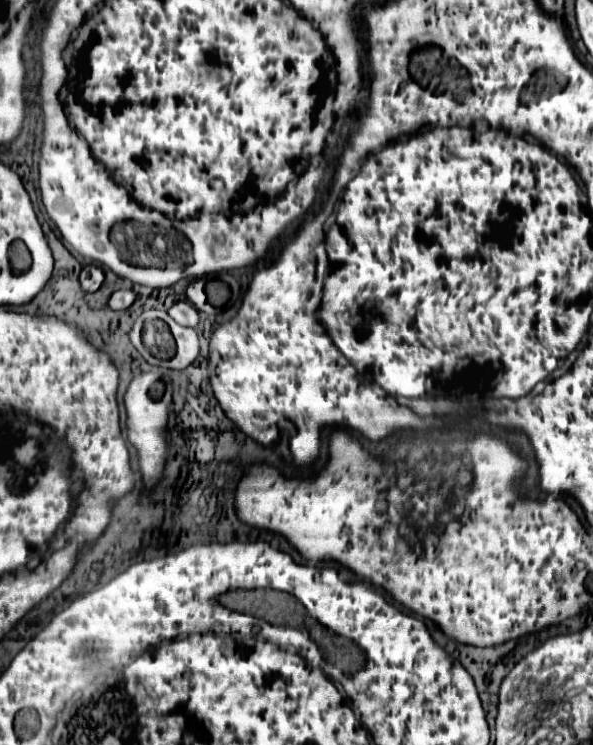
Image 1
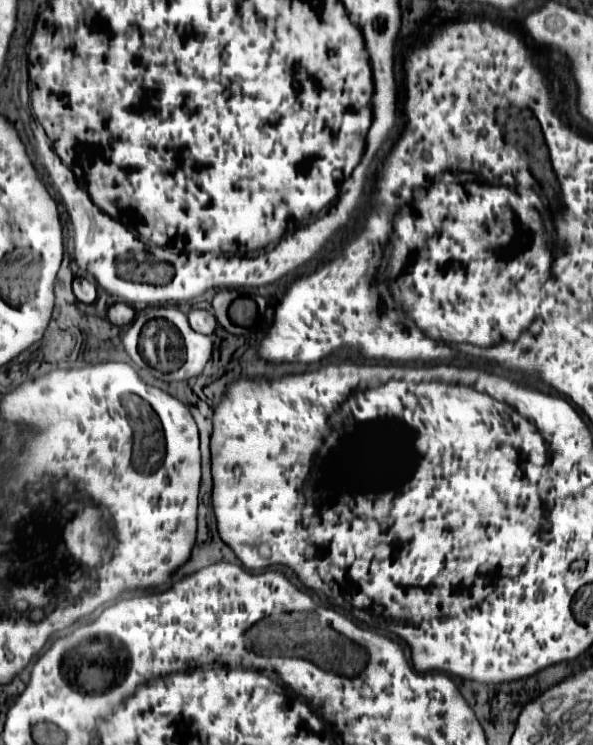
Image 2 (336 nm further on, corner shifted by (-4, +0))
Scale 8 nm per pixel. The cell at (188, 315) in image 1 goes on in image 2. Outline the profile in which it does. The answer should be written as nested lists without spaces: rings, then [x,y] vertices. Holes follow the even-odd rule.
[[[193,309],[189,311],[189,325],[197,331],[197,333],[203,333],[203,335],[211,335],[215,331],[215,317],[209,313],[209,311],[203,311],[203,309]]]

